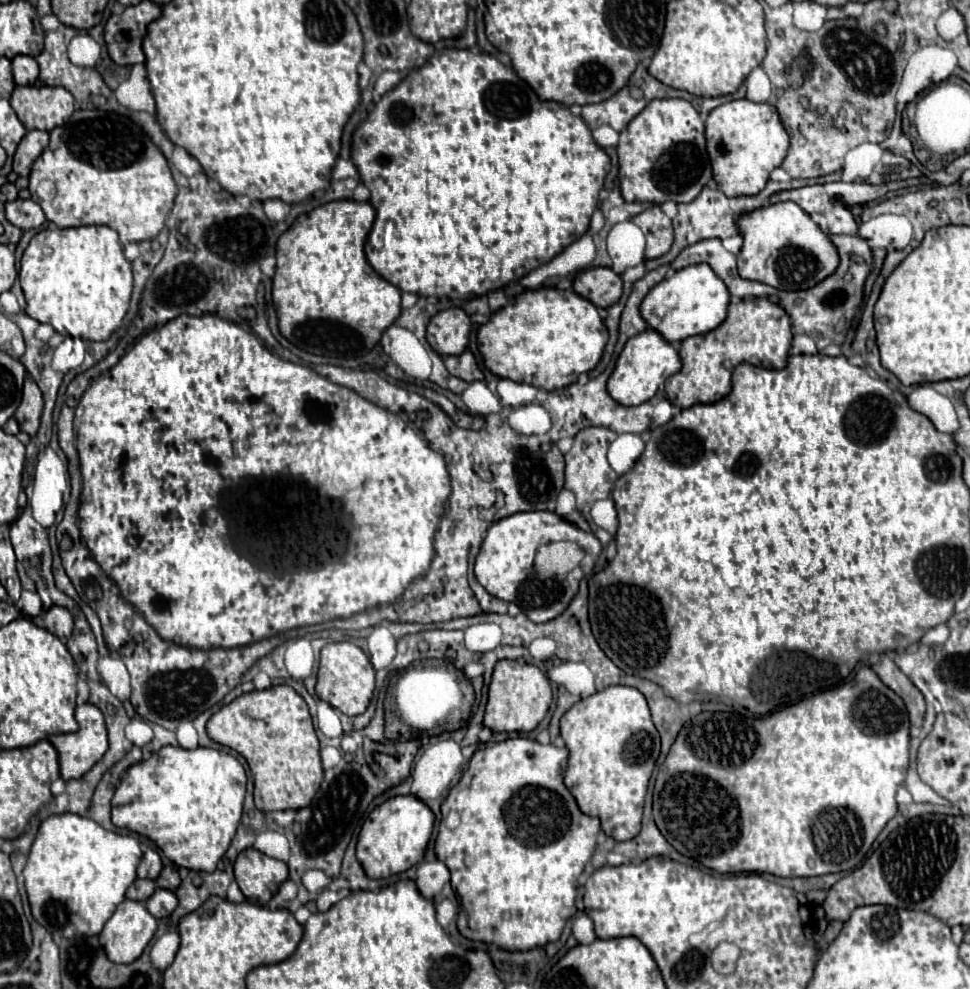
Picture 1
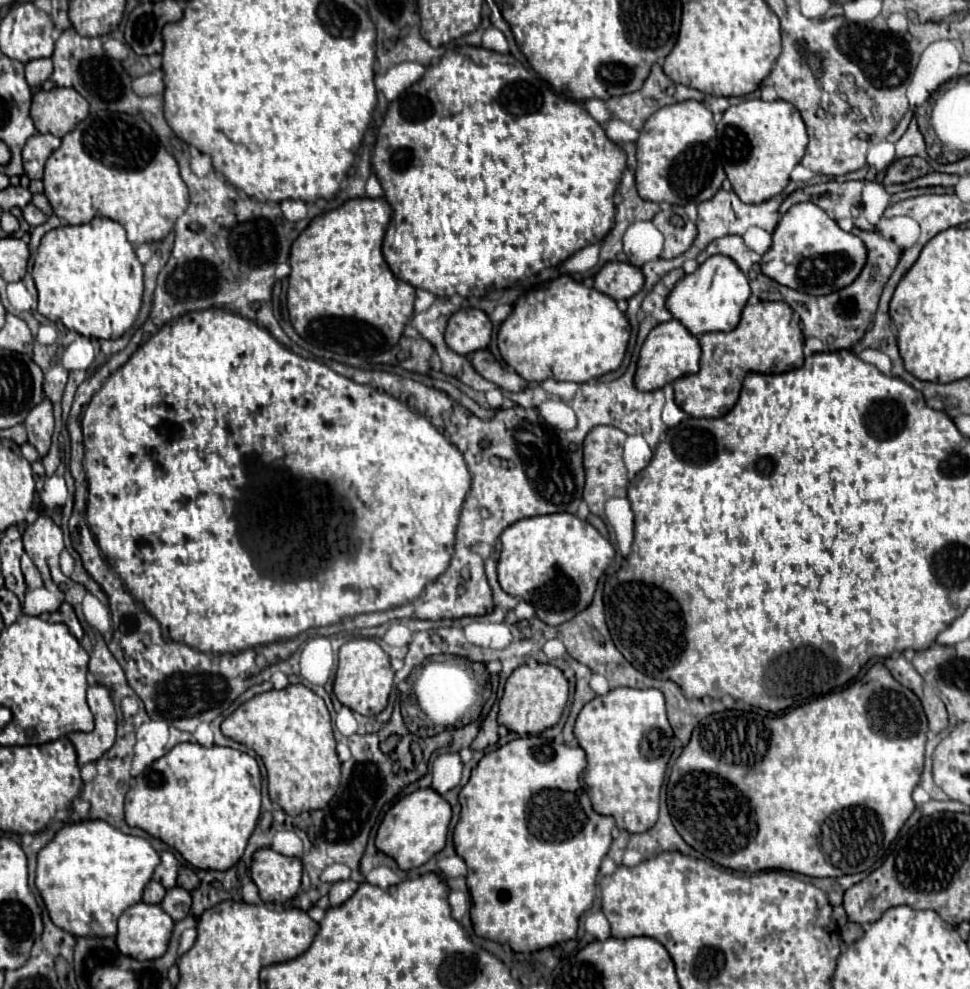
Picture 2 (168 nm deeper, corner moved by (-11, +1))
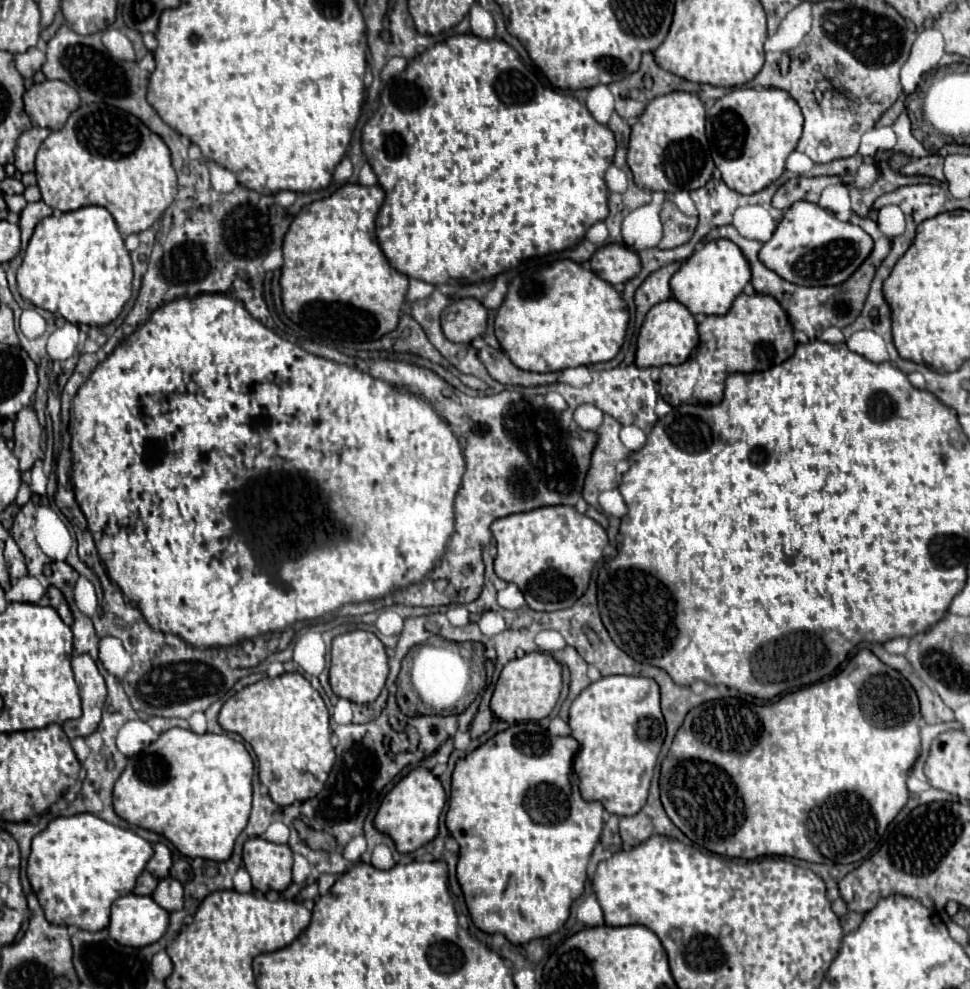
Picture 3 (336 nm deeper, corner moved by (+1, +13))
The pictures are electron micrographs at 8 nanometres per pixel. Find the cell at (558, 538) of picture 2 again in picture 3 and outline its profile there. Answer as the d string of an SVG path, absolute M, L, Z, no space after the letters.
M542 506L530 512L510 514L494 520L490 528L498 550L494 572L502 580L516 584L526 604L536 612L570 608L586 592L592 568L608 544L606 530L572 506Z

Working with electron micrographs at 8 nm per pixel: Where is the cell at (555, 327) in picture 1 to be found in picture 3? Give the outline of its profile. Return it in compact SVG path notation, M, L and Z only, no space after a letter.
M556 260L530 280L514 280L508 284L508 294L494 318L494 334L512 364L520 370L560 372L572 366L612 360L624 342L628 318L626 302L622 302L620 294L608 282L572 260Z

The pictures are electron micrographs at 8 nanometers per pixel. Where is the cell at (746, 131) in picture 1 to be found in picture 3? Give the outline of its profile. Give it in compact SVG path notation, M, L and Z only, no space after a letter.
M734 88L716 100L706 114L706 134L724 184L742 194L754 194L772 184L784 172L786 158L802 136L802 122L796 100L778 88Z

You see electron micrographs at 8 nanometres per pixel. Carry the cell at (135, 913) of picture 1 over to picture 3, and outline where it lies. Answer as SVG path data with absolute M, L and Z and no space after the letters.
M128 894L112 904L110 938L122 946L142 948L162 938L168 928L168 912L152 896Z

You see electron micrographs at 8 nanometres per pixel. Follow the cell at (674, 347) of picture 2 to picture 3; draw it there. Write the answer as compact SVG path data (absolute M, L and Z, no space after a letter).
M670 298L662 304L656 304L646 314L646 320L640 328L638 342L636 342L636 366L638 368L652 368L652 366L666 366L666 364L682 364L688 360L690 352L698 344L698 330L696 320L688 312L686 306L682 306L678 300Z

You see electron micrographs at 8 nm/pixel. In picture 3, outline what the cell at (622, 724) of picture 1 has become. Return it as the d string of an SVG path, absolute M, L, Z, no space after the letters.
M606 676L586 686L570 706L570 728L580 750L574 758L574 772L580 778L580 794L584 800L598 800L610 814L634 816L646 804L650 780L658 760L660 746L666 736L664 716L660 712L658 684L644 676Z

